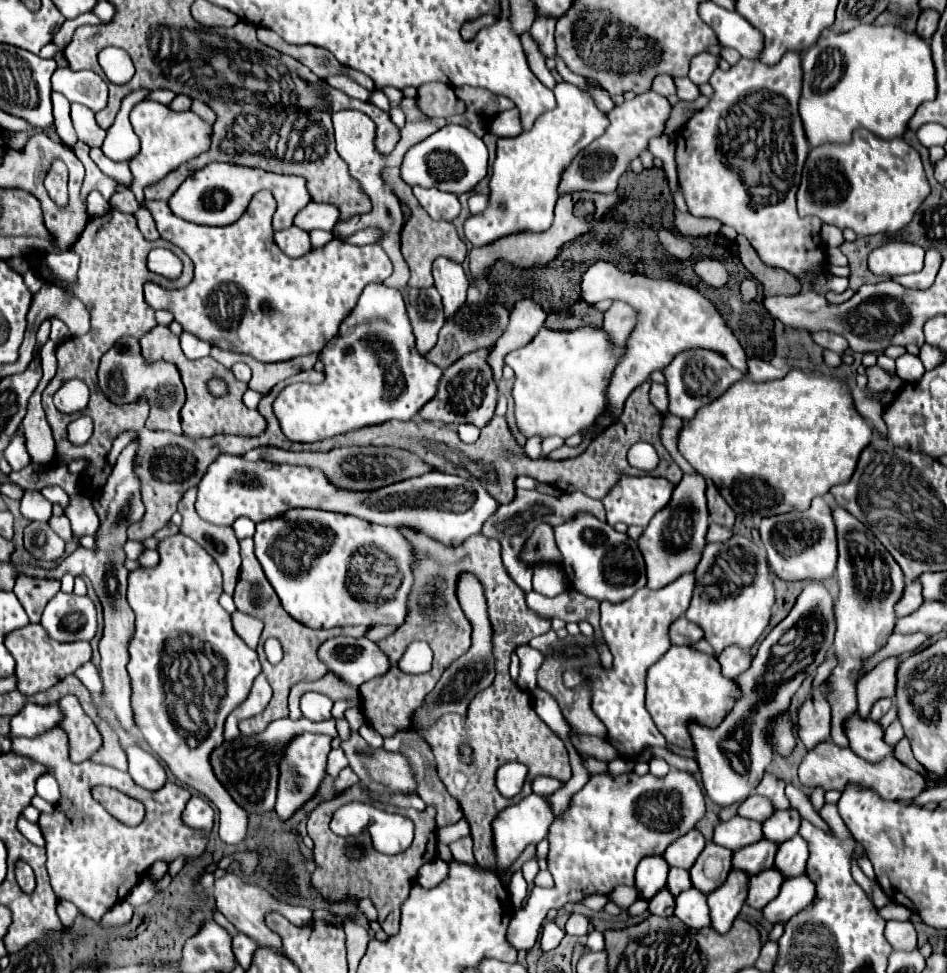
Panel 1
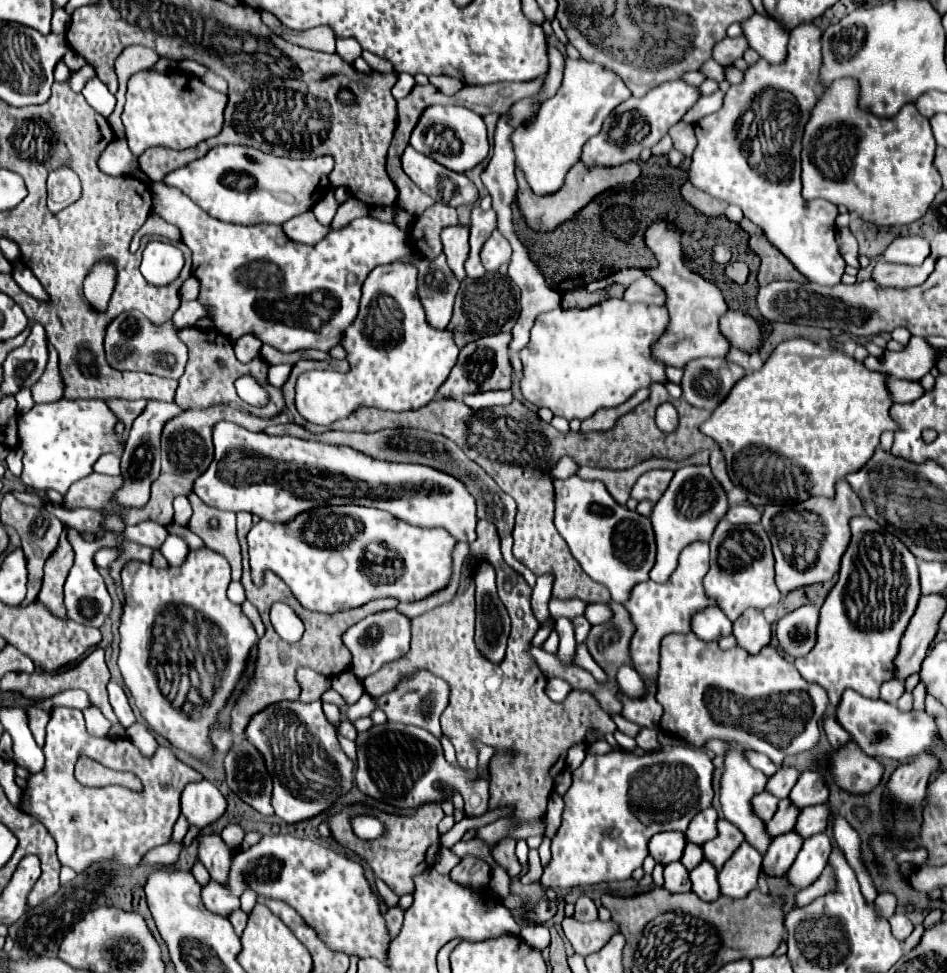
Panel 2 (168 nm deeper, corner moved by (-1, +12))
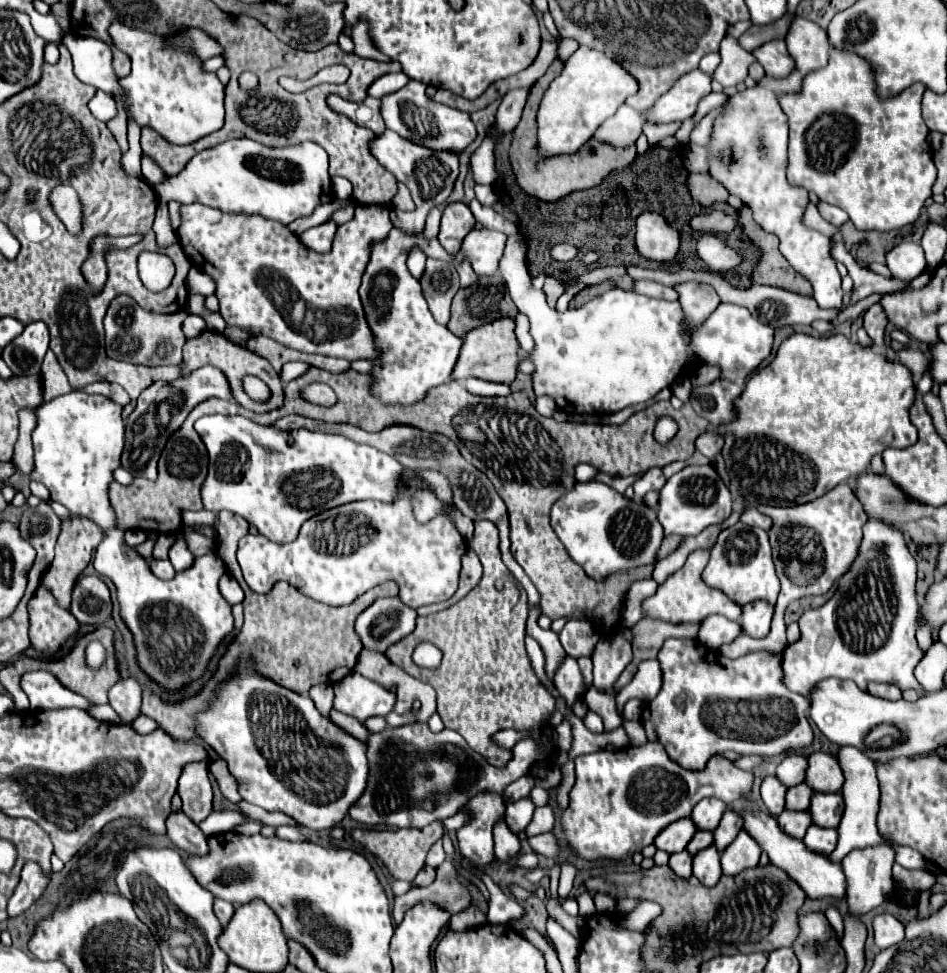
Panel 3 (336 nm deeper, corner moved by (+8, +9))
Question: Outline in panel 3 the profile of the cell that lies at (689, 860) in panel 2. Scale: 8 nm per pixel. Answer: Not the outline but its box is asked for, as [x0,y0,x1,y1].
[686,831,714,855]

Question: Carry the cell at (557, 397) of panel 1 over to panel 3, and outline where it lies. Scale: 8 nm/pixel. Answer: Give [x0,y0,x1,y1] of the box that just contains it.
[500,233,774,415]

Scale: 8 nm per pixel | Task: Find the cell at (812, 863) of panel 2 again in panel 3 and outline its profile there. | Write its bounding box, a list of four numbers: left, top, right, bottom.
[804,825,838,853]

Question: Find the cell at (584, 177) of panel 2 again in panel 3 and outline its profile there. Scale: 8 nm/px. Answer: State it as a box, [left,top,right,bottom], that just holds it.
[510,59,636,201]

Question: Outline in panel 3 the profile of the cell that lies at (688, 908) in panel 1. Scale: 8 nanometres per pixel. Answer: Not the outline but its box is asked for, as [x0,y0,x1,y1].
[694,847,722,887]

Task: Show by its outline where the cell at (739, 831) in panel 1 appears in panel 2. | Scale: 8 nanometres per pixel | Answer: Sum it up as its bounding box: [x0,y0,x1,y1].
[751,792,779,822]

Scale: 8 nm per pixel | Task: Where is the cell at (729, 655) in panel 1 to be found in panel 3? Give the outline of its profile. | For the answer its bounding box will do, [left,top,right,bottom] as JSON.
[740,601,774,637]

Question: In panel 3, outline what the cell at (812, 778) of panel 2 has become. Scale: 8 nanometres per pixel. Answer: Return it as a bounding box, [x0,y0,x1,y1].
[806,753,844,793]

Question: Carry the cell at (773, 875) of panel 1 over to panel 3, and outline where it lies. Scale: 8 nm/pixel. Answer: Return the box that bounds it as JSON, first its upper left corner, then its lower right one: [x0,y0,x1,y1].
[778,809,812,837]

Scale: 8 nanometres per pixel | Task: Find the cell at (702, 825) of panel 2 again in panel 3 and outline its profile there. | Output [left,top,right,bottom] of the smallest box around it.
[692,797,726,831]

